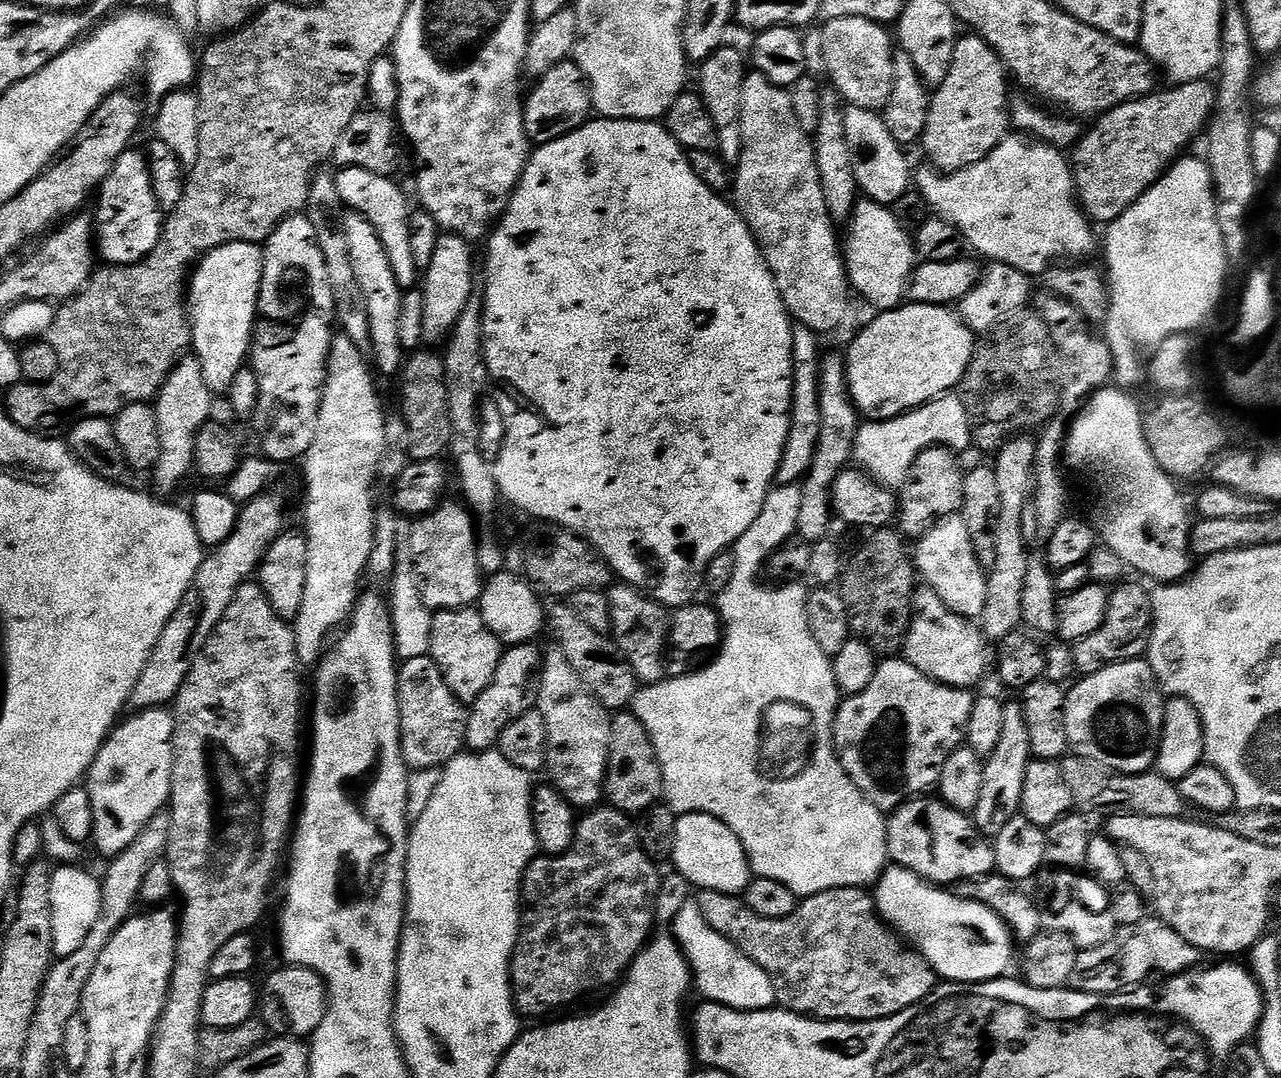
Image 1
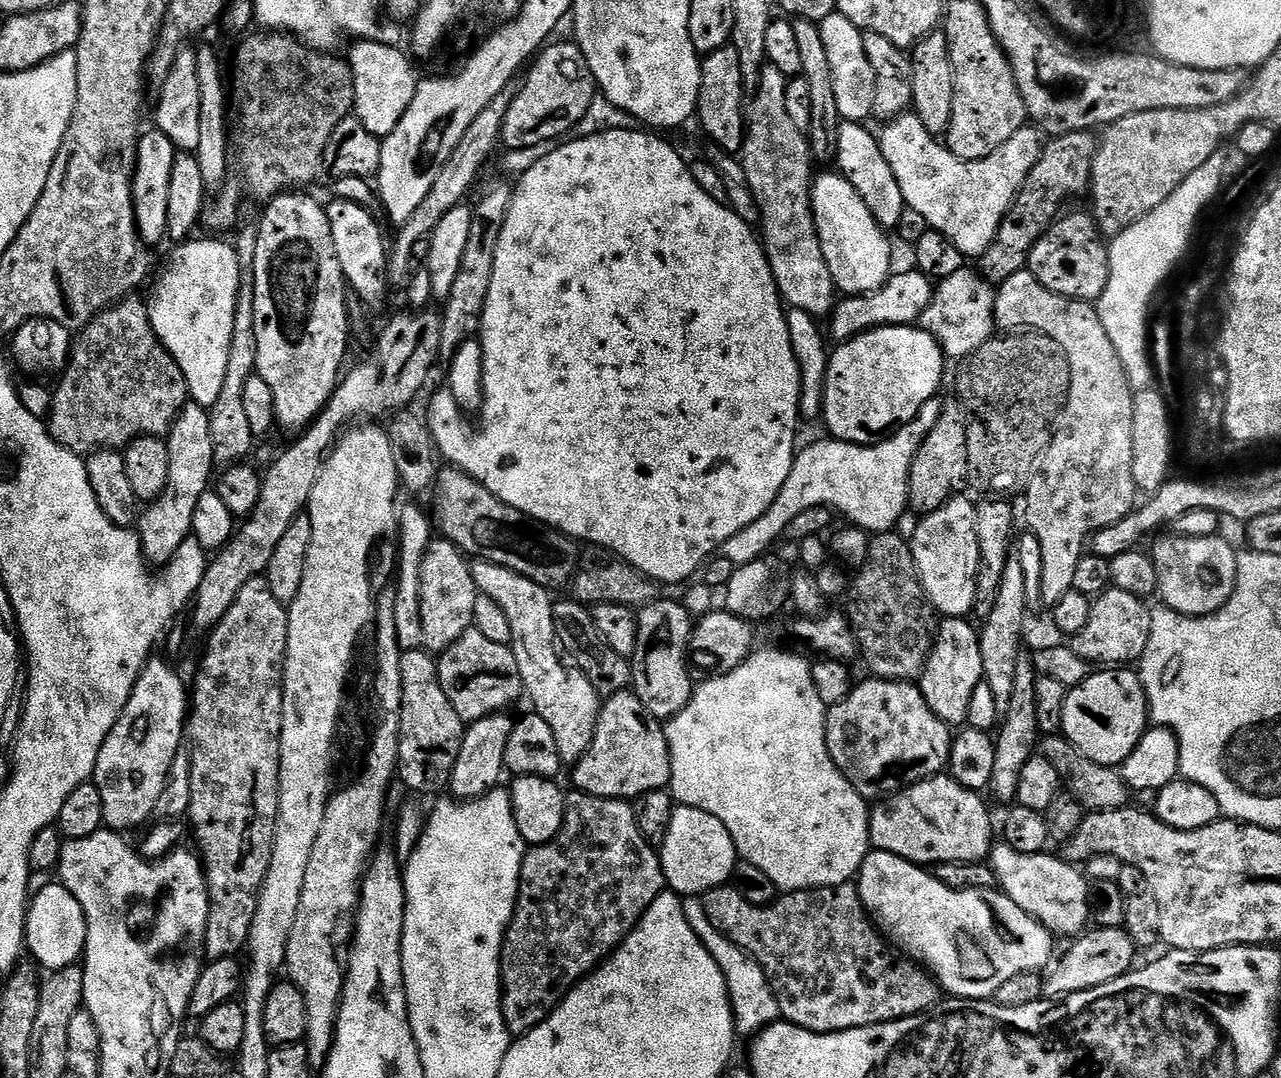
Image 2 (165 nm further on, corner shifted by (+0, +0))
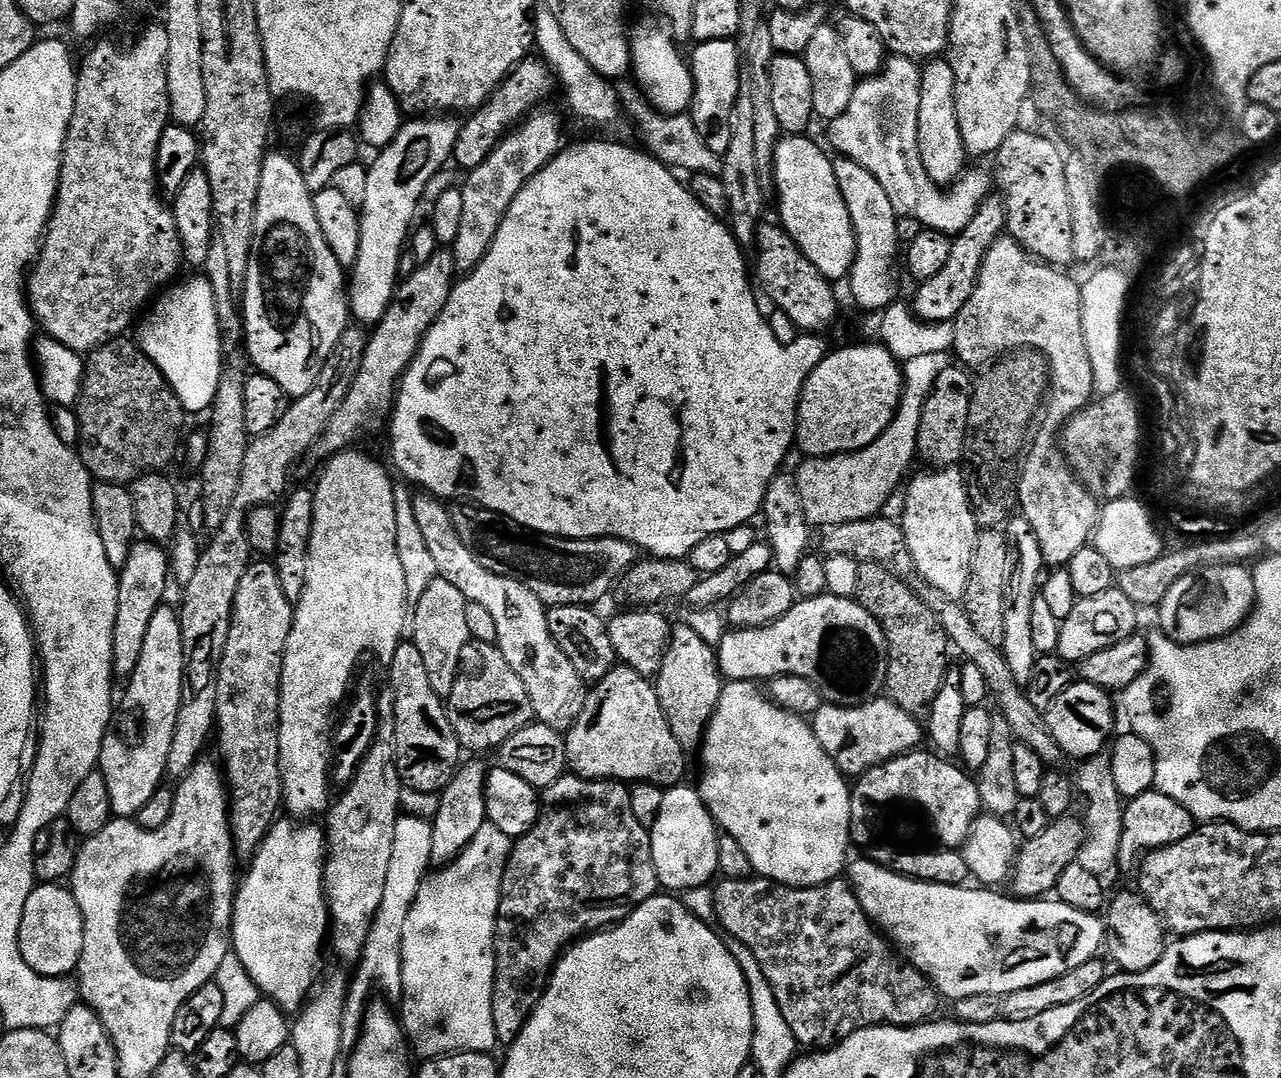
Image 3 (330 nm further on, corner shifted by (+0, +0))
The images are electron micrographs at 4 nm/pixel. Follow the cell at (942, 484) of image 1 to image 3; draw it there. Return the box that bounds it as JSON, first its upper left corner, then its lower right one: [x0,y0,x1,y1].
[916,366,974,470]

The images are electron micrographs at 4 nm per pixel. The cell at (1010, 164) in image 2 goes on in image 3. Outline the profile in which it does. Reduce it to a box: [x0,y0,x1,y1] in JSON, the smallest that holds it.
[827,56,994,234]

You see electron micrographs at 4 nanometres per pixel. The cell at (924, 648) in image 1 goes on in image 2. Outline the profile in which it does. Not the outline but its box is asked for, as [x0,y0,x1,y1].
[918,616,984,726]

